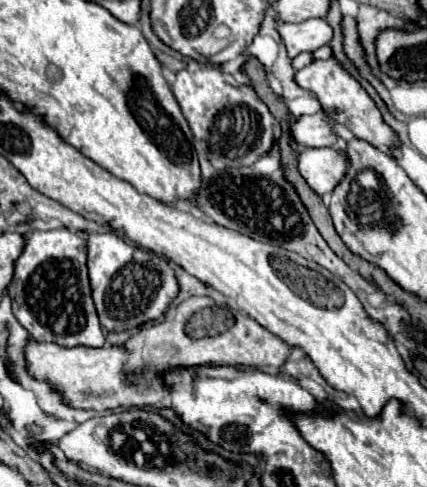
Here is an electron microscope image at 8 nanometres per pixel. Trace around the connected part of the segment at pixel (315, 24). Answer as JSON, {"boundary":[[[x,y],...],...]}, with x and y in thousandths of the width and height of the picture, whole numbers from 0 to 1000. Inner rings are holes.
{"boundary":[[[726,37],[703,49],[651,49],[651,70],[674,103],[674,115],[689,119],[703,107],[735,107],[778,78],[778,57],[754,37]]]}

